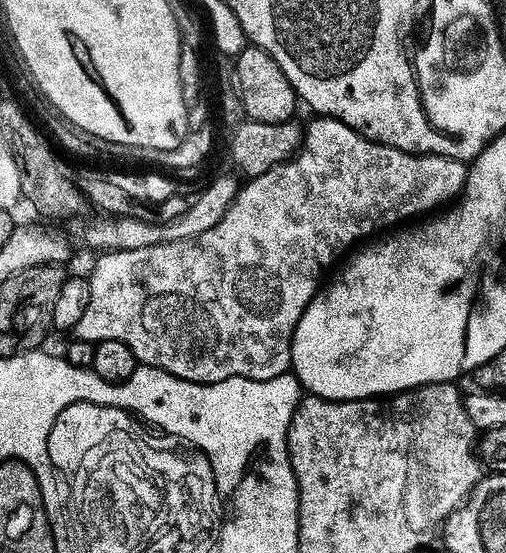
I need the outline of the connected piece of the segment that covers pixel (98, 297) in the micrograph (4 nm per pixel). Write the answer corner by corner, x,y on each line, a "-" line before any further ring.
315,118
311,125
306,125
303,146
298,156
293,160
286,160
281,166
269,170
269,174
248,179
242,187
239,196
232,203
224,220
209,230
189,241
179,241
176,244
161,244
149,246
143,250
129,250
128,252
110,252
100,255
99,265
95,273
89,276
93,298
89,298
89,310
85,310
85,318
77,322
73,333
74,339
84,340
94,345
101,342
125,342
129,350
138,358
140,365
145,368
165,370
182,380
194,384
216,384
225,382
229,378
245,378
257,382
269,382
273,378
281,378
292,371
291,351
293,338
301,318
307,307
313,303
321,291
319,275
323,268
331,268
338,256
343,256
358,240
370,241
374,232
387,228
390,224
403,224
414,216
426,217
436,210
442,209
448,202
456,201
463,193
467,184
468,165
461,160
446,160
443,156
417,156
413,152
402,152
384,144
375,144
367,140
360,132
353,131
340,120
330,118

